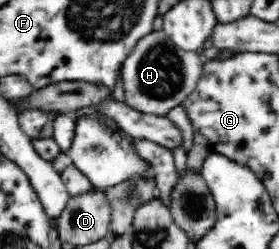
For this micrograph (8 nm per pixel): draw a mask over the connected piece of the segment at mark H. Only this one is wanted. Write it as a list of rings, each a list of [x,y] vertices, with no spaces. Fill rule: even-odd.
[[[153,30],[141,37],[122,63],[124,101],[129,107],[157,116],[166,116],[169,109],[181,106],[185,97],[195,89],[201,77],[202,61],[197,52],[177,47],[164,30]]]

